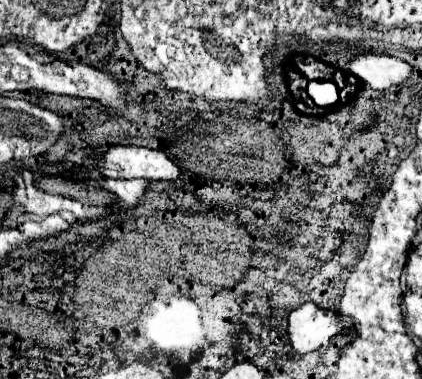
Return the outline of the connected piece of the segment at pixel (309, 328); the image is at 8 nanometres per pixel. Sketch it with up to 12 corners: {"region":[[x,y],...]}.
{"region":[[312,302],[288,316],[290,344],[300,356],[340,332],[340,320]]}

